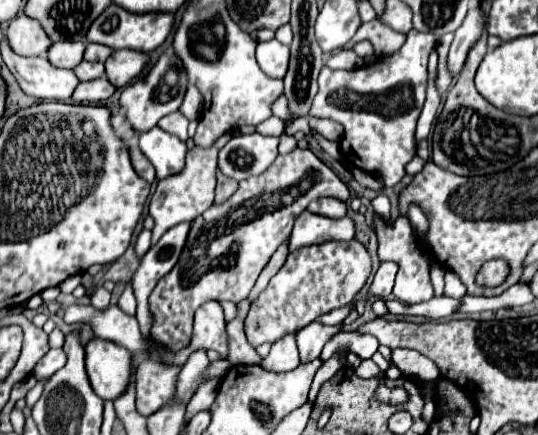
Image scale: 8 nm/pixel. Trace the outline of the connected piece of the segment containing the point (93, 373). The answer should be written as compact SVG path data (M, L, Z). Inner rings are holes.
M93 337L85 345L85 367L93 391L101 399L119 397L131 377L131 353L99 337Z

